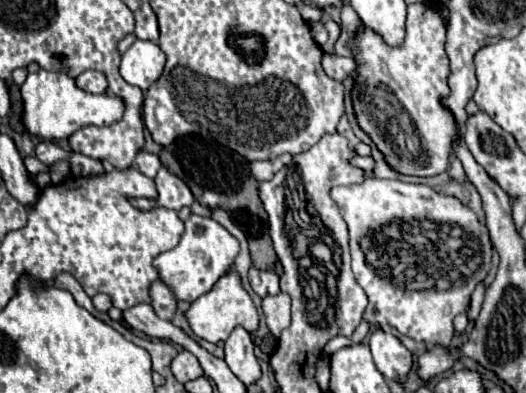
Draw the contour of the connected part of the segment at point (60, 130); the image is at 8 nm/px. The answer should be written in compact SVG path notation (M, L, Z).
M46 69L30 73L24 85L20 87L20 93L24 101L24 113L22 113L24 127L28 129L28 133L50 141L68 138L80 127L86 127L86 125L98 125L98 127L112 125L124 113L122 99L108 97L104 93L102 95L86 93L78 89L74 79L70 79L68 75L46 71Z

